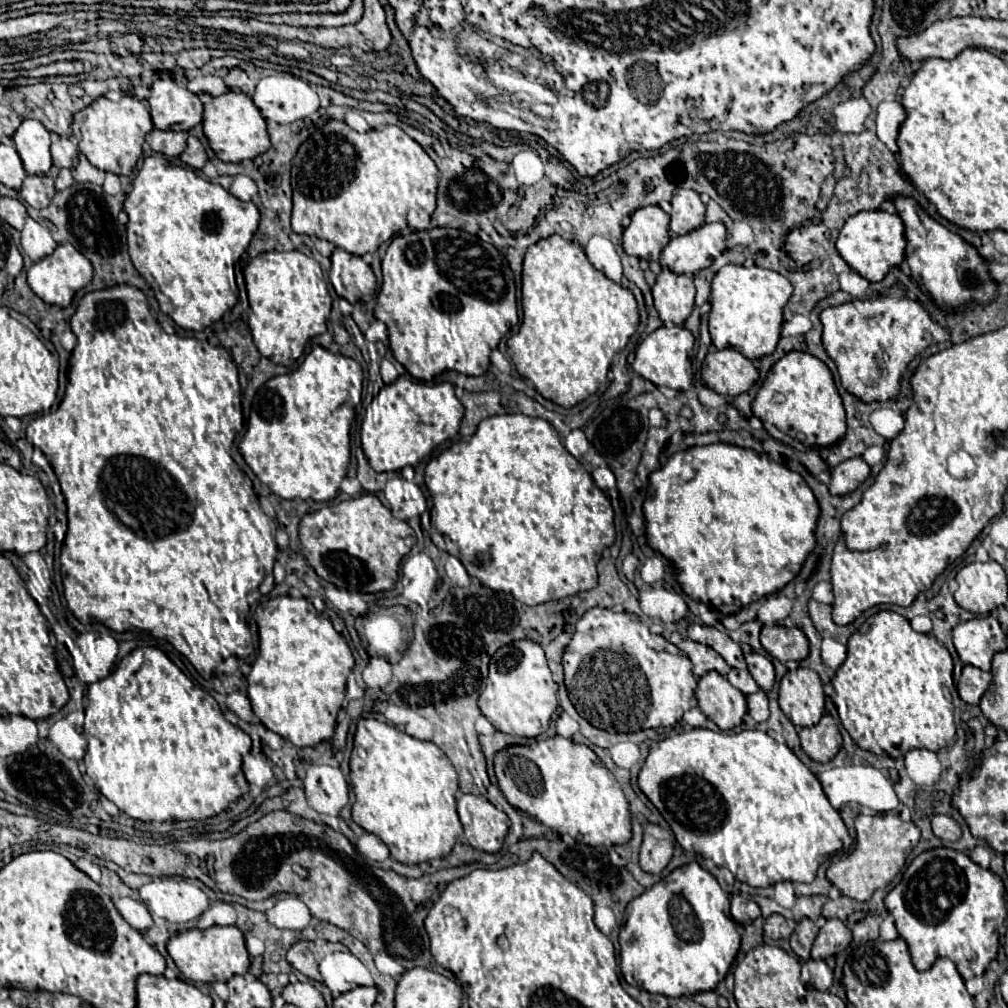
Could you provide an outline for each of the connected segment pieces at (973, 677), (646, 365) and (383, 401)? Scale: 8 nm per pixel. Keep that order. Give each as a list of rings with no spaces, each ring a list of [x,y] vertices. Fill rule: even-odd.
[[[965,665],[962,669],[961,677],[957,682],[957,691],[959,697],[969,703],[969,705],[977,705],[983,697],[983,693],[987,691],[991,683],[991,675],[977,669],[977,667],[971,667],[971,665]]]
[[[663,325],[651,335],[647,335],[643,343],[637,347],[633,371],[657,387],[671,387],[671,389],[687,391],[693,379],[691,361],[689,361],[691,351],[693,351],[693,335],[689,329],[677,327],[677,325]]]
[[[399,377],[395,383],[385,385],[373,403],[367,407],[361,425],[361,445],[375,471],[401,471],[403,467],[415,467],[423,457],[445,441],[459,433],[463,419],[463,405],[455,397],[451,383],[427,385]]]

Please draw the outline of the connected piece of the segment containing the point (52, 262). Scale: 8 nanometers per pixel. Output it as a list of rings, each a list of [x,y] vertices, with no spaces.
[[[71,243],[59,245],[51,255],[43,257],[41,261],[33,263],[31,269],[27,271],[27,283],[39,295],[45,303],[49,305],[59,305],[59,307],[69,307],[73,303],[73,297],[79,289],[87,287],[93,279],[93,267],[87,257],[83,257]]]

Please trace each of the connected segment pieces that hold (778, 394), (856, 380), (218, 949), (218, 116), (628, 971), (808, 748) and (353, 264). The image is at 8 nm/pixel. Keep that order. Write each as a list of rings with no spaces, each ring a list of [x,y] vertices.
[[[803,351],[787,353],[769,369],[769,375],[757,391],[751,409],[773,439],[799,451],[831,447],[841,441],[847,431],[843,401],[829,367]]]
[[[901,285],[891,287],[887,295],[877,299],[829,307],[821,313],[821,323],[823,345],[837,365],[843,387],[867,403],[895,397],[907,363],[931,343],[949,337],[949,331],[931,321],[927,311],[907,297]]]
[[[213,925],[205,931],[189,929],[185,933],[175,935],[167,943],[167,951],[179,971],[191,981],[215,983],[215,981],[229,981],[233,975],[245,975],[251,967],[251,957],[245,947],[245,935],[237,927],[219,927]]]
[[[227,91],[215,97],[211,103],[207,103],[203,113],[203,131],[205,137],[209,139],[211,149],[221,161],[241,163],[245,159],[255,159],[257,155],[271,147],[267,123],[263,115],[259,115],[255,103],[251,103],[251,97],[245,95],[243,91]]]
[[[697,863],[683,865],[655,883],[627,905],[627,919],[619,933],[621,974],[629,985],[667,997],[693,997],[699,991],[715,989],[727,975],[739,947],[741,935],[729,915],[729,897],[717,879]]]
[[[823,715],[821,721],[813,727],[803,727],[799,731],[799,737],[803,751],[819,763],[831,761],[843,743],[839,725],[831,715]]]
[[[335,249],[331,255],[329,282],[339,297],[349,303],[357,303],[365,295],[373,295],[378,289],[371,267],[361,257],[351,255],[343,249]]]

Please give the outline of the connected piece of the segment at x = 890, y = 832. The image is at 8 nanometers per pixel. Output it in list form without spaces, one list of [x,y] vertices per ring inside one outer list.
[[[895,811],[877,815],[857,815],[855,817],[855,849],[847,859],[839,859],[827,869],[827,879],[847,897],[857,901],[867,901],[877,889],[885,889],[905,865],[905,857],[911,855],[919,843],[921,829],[913,821],[903,821]]]

